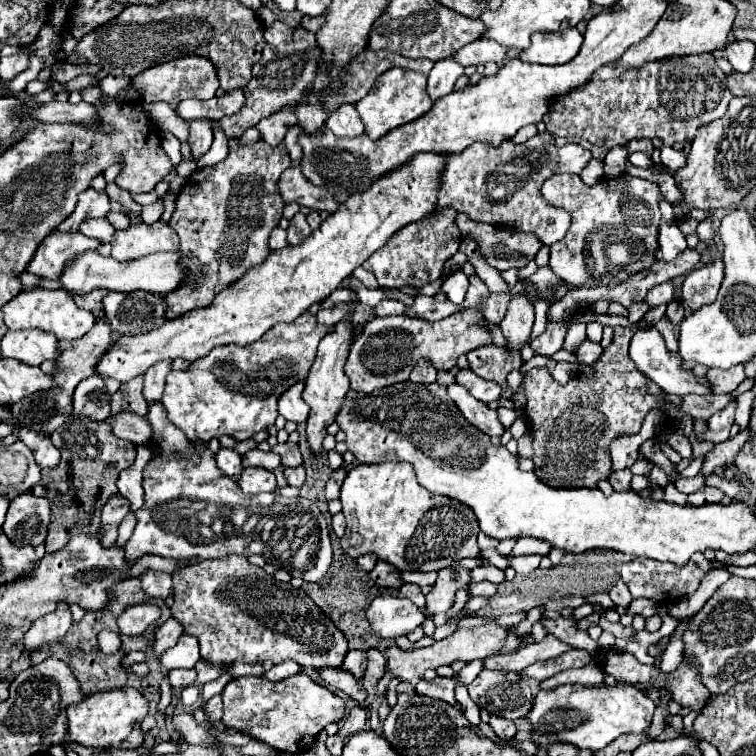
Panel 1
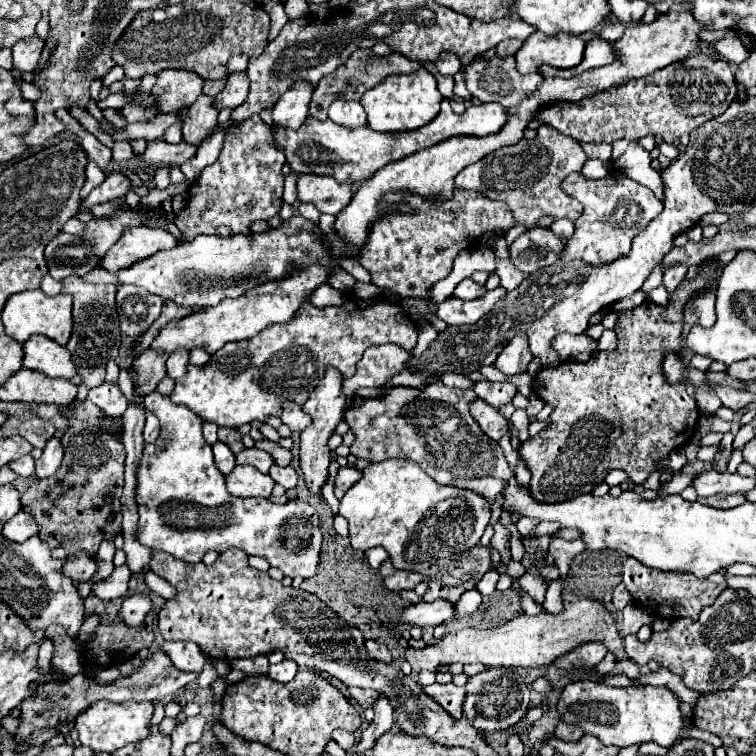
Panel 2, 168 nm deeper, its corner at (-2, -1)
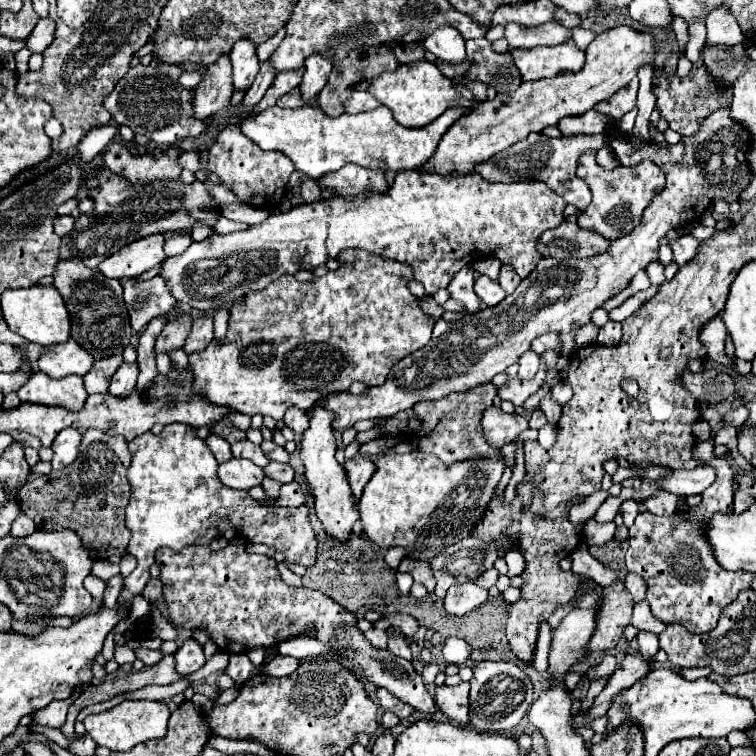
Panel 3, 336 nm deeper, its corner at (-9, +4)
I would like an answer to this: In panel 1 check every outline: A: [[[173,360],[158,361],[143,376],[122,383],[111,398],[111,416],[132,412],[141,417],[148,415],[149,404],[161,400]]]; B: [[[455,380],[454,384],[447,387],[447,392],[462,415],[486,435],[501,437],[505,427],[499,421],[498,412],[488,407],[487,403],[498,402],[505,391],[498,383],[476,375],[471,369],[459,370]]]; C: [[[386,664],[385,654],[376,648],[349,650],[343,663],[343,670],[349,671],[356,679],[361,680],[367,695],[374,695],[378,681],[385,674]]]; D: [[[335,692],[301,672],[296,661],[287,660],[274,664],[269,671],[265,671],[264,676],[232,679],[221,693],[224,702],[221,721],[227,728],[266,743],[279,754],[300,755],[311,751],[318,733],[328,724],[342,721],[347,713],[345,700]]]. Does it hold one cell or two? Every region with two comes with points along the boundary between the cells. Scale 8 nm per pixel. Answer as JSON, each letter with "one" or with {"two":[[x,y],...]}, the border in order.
{"A":{"two":[[143,376],[141,393],[148,404]]},"B":{"two":[[455,383],[457,382],[472,395],[486,403]]},"C":{"two":[[365,650],[366,666],[361,679]]},"D":{"two":[[300,672],[296,672],[279,681],[272,681],[262,676]]}}

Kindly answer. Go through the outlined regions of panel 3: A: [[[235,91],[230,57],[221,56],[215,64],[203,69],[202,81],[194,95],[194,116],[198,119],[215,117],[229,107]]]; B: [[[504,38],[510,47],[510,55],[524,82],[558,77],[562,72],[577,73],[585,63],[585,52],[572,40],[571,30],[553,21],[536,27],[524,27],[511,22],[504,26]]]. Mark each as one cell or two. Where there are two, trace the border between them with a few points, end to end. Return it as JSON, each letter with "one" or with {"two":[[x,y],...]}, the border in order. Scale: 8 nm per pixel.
{"A":"one","B":{"two":[[571,40],[566,40],[560,44],[510,49]]}}

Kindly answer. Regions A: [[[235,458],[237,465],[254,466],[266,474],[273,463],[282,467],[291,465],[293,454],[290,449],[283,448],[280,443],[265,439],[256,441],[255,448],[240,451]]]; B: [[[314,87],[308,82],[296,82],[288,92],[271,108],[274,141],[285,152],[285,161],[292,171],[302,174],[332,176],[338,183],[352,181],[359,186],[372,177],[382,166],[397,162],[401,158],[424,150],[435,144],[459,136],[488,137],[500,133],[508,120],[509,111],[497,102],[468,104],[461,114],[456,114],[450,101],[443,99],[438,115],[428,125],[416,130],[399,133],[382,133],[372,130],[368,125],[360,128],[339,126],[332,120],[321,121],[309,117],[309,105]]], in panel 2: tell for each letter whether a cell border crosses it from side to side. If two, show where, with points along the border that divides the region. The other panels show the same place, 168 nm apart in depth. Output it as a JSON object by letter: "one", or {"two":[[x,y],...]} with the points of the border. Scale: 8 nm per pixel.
{"A":{"two":[[255,447],[263,449],[272,458],[273,462]]},"B":{"two":[[308,117],[295,129],[287,127],[274,128]]}}

